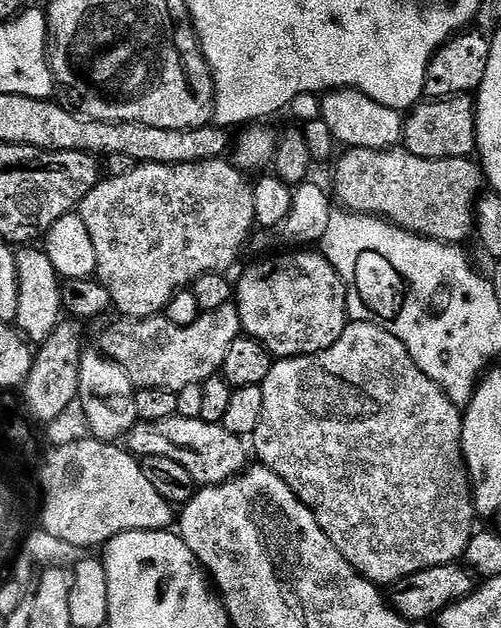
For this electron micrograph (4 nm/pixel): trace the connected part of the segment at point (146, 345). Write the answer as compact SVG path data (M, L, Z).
M235 304L222 308L205 310L194 324L179 327L165 316L155 318L131 319L121 317L120 322L112 322L104 330L104 335L98 343L105 358L114 360L122 368L126 368L126 376L141 390L170 390L178 391L186 388L186 384L200 384L207 378L215 378L224 369L226 352L234 340L241 337L240 317Z

